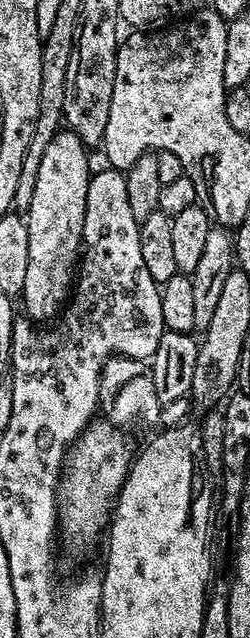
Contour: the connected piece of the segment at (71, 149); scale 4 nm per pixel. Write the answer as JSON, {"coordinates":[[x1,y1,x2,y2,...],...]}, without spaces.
{"coordinates":[[61,129,53,137,53,141,49,141,45,154,41,157,41,166,37,169,37,185,33,189,33,201,25,212,29,229,29,266,25,277,25,289,21,296,23,307,27,310,24,311,26,318,32,321,54,320,64,310,73,291,83,246,85,201,93,174,93,166,91,167,90,161,87,160,87,154,89,148,81,141,81,137,74,135,70,129]]}

